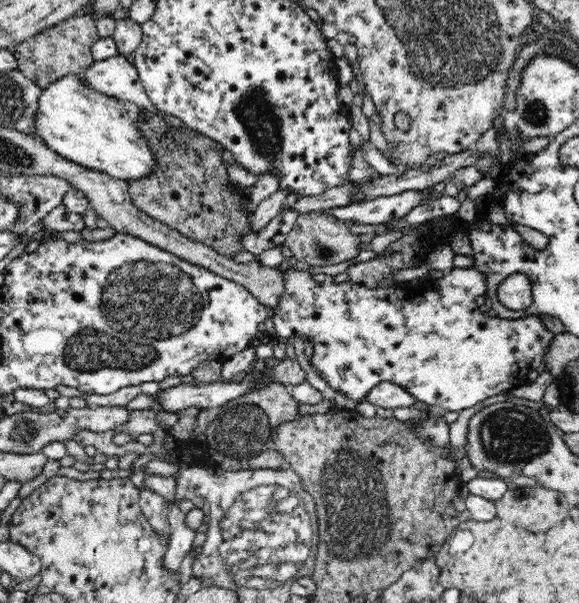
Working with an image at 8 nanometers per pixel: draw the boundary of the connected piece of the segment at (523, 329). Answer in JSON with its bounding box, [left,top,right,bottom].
[272,266,555,412]

